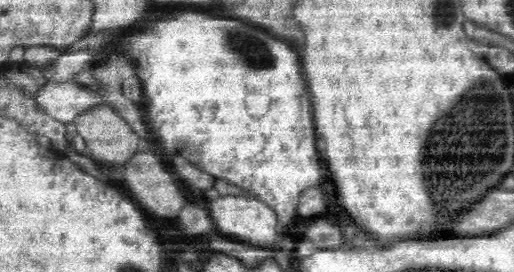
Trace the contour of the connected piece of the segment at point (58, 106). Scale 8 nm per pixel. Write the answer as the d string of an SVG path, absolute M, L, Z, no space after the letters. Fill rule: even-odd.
M46 81L32 95L39 112L60 122L72 122L76 114L92 104L101 102L92 88L85 88L74 81Z

